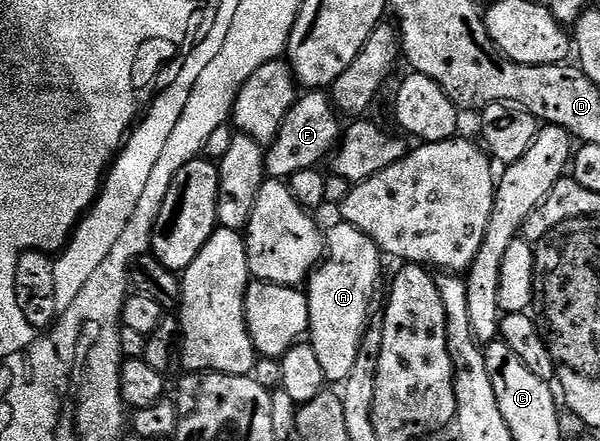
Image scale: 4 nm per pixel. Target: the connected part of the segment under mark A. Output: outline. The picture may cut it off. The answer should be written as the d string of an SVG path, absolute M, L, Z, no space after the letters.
M337 221L325 235L325 253L327 258L307 280L307 339L315 349L315 357L319 357L319 365L323 365L326 380L340 384L351 373L355 357L359 357L361 338L371 318L369 306L381 283L383 252L367 233L355 229L355 225Z

